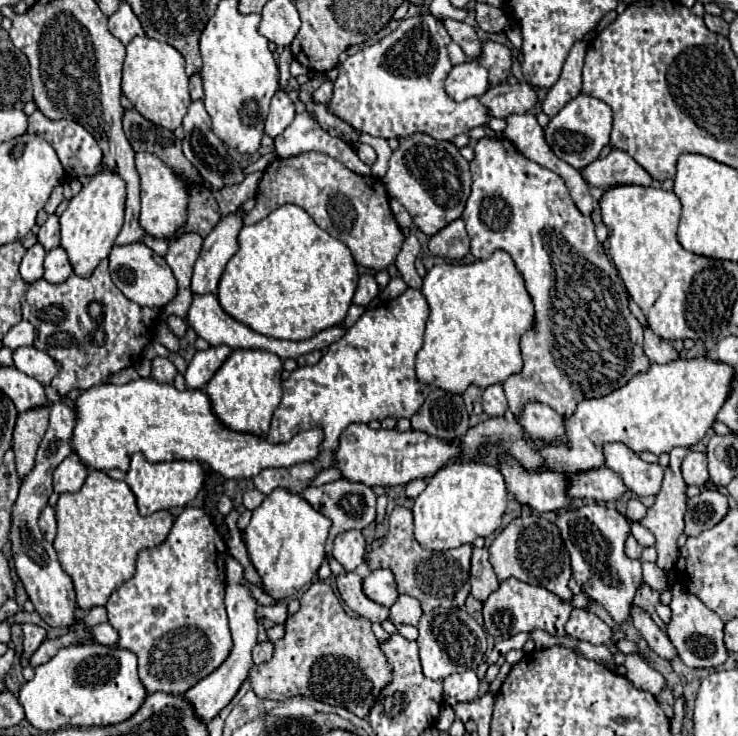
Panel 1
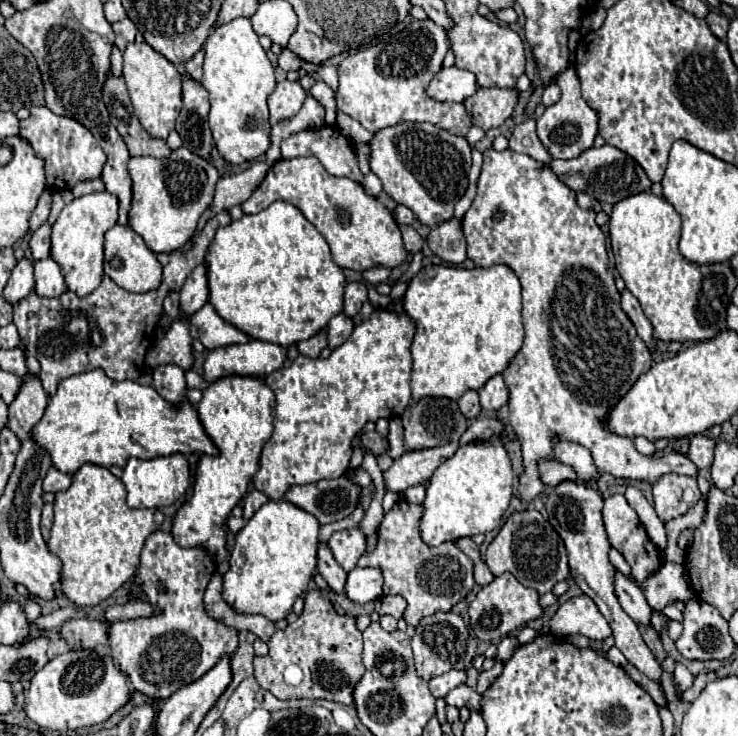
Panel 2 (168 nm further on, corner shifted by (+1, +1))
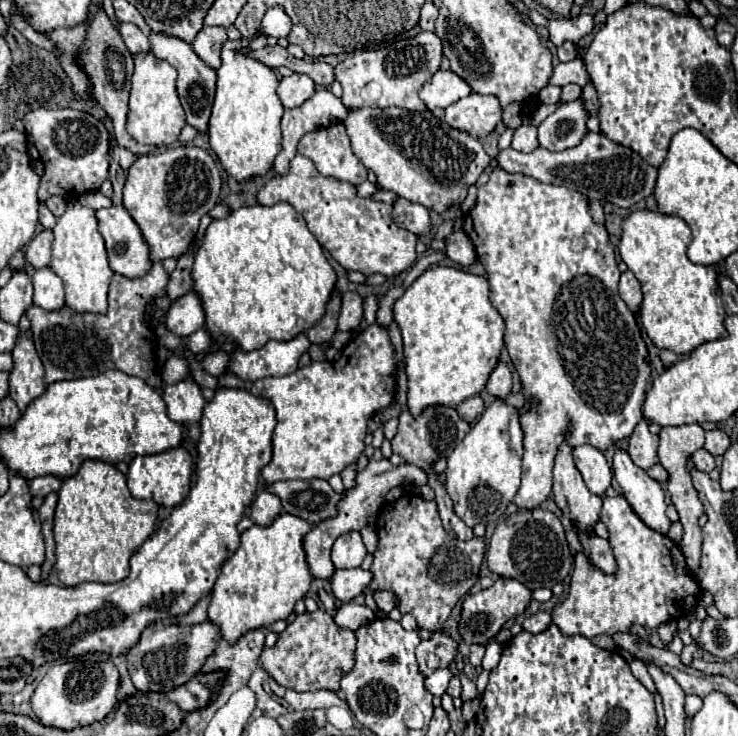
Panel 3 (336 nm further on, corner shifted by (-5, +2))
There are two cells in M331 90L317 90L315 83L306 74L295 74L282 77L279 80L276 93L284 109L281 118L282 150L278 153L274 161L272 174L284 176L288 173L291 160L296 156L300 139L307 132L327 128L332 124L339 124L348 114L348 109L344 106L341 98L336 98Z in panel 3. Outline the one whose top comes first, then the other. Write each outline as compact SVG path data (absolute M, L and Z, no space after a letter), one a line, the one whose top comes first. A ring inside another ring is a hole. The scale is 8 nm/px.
M295 74L291 76L282 77L279 80L276 93L283 108L297 108L301 106L318 91L315 83L310 76L306 74Z
M327 88L326 90L318 90L301 106L284 109L281 118L282 150L274 161L272 174L284 176L288 173L291 160L296 156L299 141L304 134L319 130L319 128L327 128L332 124L339 124L346 119L348 109L344 106L341 98L336 98L330 91Z

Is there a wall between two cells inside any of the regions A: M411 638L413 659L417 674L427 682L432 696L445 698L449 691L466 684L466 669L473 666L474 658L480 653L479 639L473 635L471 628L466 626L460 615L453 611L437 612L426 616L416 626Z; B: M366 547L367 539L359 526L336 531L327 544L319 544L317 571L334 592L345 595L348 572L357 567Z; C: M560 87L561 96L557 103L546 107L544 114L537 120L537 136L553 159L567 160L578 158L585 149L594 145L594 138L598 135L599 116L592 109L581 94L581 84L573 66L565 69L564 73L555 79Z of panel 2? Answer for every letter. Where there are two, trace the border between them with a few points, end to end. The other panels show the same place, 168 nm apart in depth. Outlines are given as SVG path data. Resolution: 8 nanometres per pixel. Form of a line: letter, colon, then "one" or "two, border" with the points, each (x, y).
A: two, border (465, 670), (452, 668), (433, 676), (428, 681)
B: two, border (327, 544), (327, 547), (333, 554), (333, 558), (347, 572)
C: one

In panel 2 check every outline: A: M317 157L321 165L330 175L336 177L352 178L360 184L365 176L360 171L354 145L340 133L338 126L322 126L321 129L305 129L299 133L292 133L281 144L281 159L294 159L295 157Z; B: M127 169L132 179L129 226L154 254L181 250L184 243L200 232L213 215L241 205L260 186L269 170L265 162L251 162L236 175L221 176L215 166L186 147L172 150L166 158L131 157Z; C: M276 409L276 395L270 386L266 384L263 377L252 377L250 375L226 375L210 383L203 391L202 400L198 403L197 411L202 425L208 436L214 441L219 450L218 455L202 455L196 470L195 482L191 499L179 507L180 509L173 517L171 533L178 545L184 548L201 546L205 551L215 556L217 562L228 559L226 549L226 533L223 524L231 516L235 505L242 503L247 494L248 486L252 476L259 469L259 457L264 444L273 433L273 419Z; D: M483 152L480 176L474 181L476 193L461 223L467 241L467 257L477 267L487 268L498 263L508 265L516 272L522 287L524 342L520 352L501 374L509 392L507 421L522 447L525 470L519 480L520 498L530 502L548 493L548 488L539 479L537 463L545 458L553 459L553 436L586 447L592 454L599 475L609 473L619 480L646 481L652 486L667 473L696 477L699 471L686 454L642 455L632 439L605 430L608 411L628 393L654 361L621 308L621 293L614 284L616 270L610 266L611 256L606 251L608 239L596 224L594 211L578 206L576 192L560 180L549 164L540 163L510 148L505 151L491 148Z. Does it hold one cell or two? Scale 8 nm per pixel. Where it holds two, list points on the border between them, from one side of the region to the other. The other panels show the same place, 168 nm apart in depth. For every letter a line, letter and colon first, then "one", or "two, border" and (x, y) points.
A: one
B: two, border (221, 176), (215, 183), (211, 202), (197, 220), (194, 229), (196, 232)
C: one
D: one

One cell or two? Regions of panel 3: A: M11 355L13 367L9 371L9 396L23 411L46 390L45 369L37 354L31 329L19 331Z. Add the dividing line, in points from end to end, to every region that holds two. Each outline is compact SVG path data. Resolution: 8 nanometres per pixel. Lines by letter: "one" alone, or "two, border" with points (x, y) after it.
A: one

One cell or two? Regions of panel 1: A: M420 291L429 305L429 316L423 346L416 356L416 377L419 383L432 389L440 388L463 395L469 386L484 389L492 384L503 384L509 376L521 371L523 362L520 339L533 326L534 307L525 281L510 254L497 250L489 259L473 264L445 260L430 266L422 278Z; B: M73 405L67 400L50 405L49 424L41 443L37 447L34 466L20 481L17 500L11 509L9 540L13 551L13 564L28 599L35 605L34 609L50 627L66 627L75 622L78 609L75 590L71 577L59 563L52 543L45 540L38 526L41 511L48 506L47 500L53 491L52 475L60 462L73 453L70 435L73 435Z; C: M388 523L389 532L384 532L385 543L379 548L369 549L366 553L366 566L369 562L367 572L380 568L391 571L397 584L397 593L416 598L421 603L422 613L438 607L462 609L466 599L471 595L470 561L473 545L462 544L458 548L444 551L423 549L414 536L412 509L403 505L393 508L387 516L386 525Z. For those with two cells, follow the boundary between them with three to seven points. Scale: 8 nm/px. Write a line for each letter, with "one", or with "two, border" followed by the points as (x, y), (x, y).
A: one
B: one
C: one

